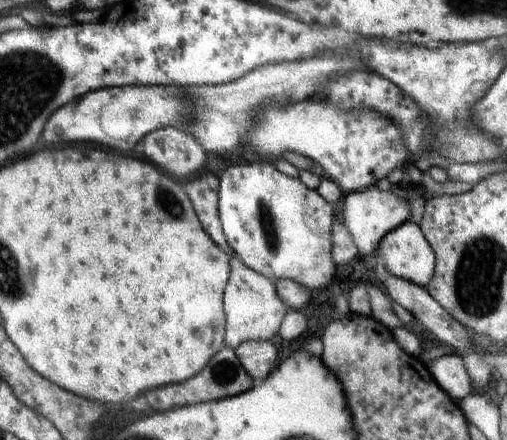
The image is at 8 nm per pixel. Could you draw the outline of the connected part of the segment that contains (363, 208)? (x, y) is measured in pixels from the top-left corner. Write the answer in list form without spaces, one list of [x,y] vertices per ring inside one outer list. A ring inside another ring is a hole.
[[[376,185],[362,191],[345,193],[342,213],[343,222],[361,254],[375,253],[383,236],[411,220],[409,201],[397,195],[395,190],[380,190]]]

